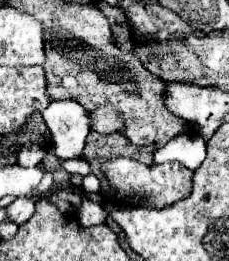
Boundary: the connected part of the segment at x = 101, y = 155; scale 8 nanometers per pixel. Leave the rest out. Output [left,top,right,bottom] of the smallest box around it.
[83,132,157,178]

